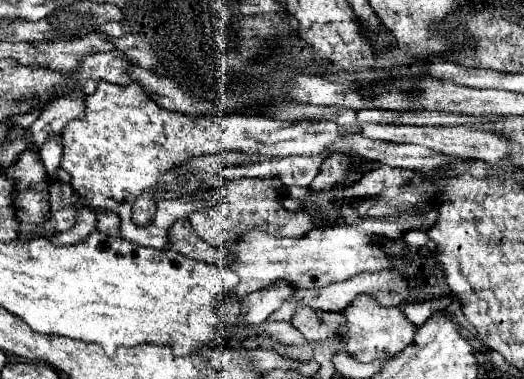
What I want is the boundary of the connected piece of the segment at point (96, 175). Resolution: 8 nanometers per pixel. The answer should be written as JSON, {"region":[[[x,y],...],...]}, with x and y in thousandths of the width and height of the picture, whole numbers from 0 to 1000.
{"region":[[[189,216],[185,243],[166,253],[166,301],[158,317],[139,317],[120,338],[120,449],[135,464],[135,491],[155,517],[155,538],[223,559],[235,580],[231,623],[246,639],[273,649],[323,660],[319,607],[330,586],[353,575],[380,549],[376,528],[307,528],[296,580],[281,602],[254,596],[250,549],[254,533],[292,485],[300,485],[323,449],[353,433],[353,417],[391,406],[422,406],[441,398],[490,406],[490,412],[605,412],[628,396],[628,406],[666,406],[716,433],[739,433],[750,443],[781,449],[834,449],[853,433],[884,433],[884,417],[849,412],[811,385],[750,380],[735,369],[700,369],[689,354],[651,354],[635,322],[567,322],[563,332],[529,338],[515,311],[481,303],[427,303],[366,309],[323,296],[307,285],[265,222],[223,227]]]}

